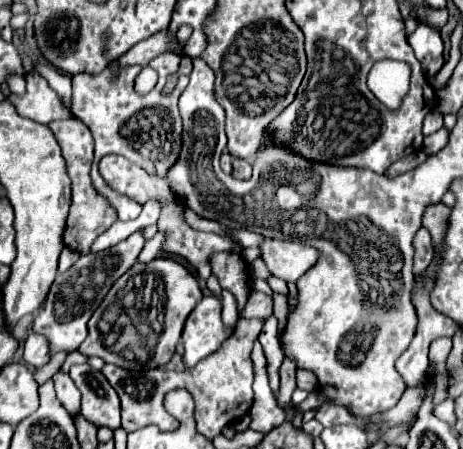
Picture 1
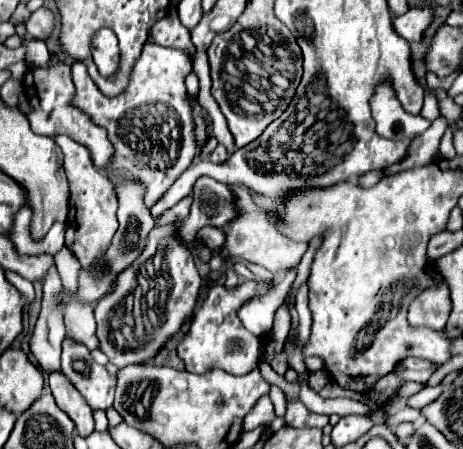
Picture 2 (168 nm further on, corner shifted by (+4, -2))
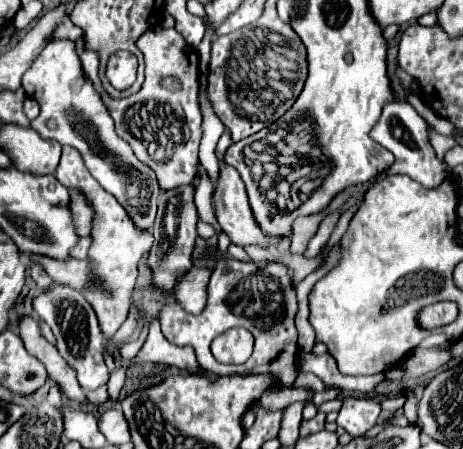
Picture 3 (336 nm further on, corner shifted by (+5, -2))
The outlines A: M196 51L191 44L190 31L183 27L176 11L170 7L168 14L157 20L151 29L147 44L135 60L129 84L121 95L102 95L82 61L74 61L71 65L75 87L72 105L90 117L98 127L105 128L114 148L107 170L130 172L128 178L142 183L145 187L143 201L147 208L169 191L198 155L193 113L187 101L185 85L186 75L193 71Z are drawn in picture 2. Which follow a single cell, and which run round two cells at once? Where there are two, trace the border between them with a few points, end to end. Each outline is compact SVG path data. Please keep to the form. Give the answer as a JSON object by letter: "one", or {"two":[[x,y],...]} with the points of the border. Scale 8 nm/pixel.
{"A":{"two":[[147,43],[179,48],[192,61]]}}

